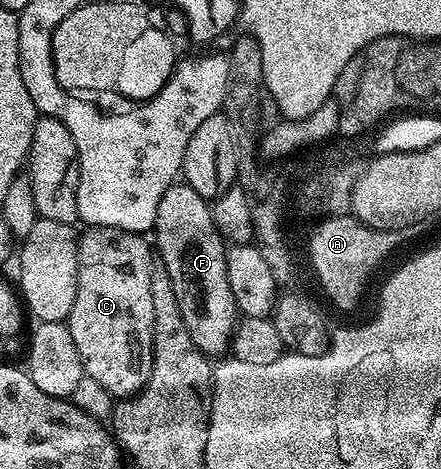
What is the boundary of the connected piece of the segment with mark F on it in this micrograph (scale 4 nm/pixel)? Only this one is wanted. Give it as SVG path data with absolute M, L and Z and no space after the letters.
M176 183L165 191L165 195L161 195L161 203L157 203L153 245L157 250L158 260L169 275L169 283L173 283L173 295L177 299L177 307L181 307L181 319L185 319L185 327L189 327L193 343L197 343L197 347L206 353L208 358L222 358L230 350L231 337L235 334L237 324L235 300L233 291L229 291L227 278L228 246L213 223L211 205L201 195L197 195L191 185Z

